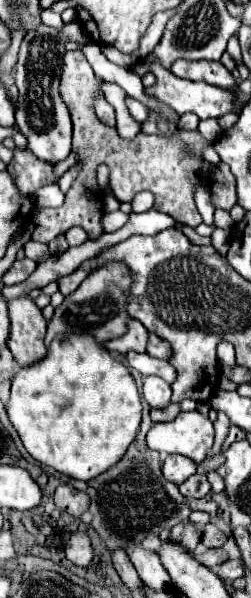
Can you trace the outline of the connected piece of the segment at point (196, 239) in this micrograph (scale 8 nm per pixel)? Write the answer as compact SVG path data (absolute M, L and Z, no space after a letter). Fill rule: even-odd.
M176 224L186 236L188 236L188 240L192 242L192 244L196 244L196 246L206 246L206 244L210 244L210 238L204 238L204 236L198 236L196 234L196 230L194 228L190 228L190 226L184 226L184 224Z

